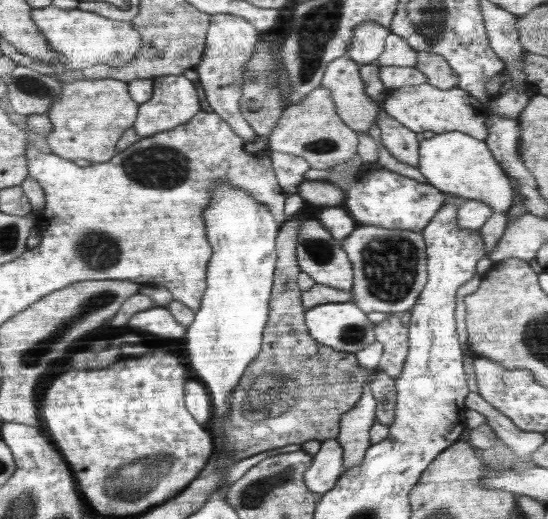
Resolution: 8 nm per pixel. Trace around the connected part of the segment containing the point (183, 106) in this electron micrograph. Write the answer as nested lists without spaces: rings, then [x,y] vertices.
[[[157,76],[152,79],[153,96],[145,104],[139,105],[138,115],[133,123],[133,130],[139,140],[153,136],[158,132],[163,132],[189,122],[191,118],[201,111],[201,104],[197,96],[197,90],[193,82],[187,77],[181,76]]]

